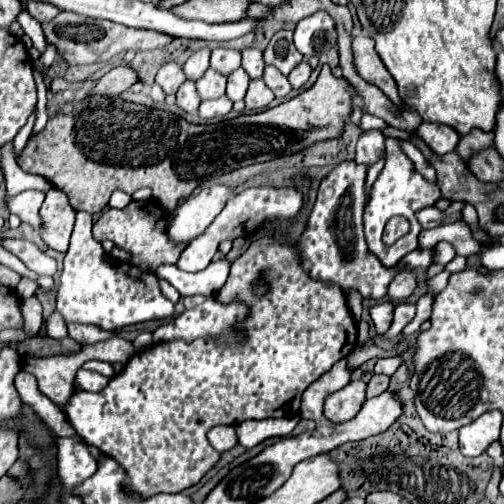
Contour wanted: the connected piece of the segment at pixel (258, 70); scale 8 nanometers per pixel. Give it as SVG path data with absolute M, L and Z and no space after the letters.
M245 48L243 50L243 64L241 64L247 74L255 80L255 78L261 78L263 76L263 70L265 70L265 62L263 62L263 52L257 50L257 48Z

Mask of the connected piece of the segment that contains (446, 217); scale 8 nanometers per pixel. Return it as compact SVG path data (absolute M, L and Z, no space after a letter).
M425 208L425 210L417 212L417 218L419 218L419 222L421 222L423 228L435 228L435 226L441 226L441 224L463 220L463 214L461 212L445 214L439 208Z

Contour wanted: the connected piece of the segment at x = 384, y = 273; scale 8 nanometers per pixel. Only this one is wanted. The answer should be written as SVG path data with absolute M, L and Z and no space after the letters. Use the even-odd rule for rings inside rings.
M341 162L321 182L317 202L309 216L307 230L303 232L297 248L303 270L325 282L335 282L343 290L355 288L363 298L379 300L387 294L387 286L395 276L395 268L385 268L365 244L363 234L363 204L365 204L365 174L367 168L355 162Z

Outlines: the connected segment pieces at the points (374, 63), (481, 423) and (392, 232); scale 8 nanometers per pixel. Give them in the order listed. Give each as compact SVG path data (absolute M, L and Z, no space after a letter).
M355 36L353 38L353 56L355 56L355 68L359 76L377 86L379 90L385 92L385 95L398 107L403 106L399 100L397 84L393 76L383 68L383 62L379 60L379 54L375 52L375 42L367 36Z
M485 412L475 422L459 428L459 446L463 456L479 456L489 448L491 442L497 442L501 422L501 412Z
M395 216L385 226L385 240L399 240L407 232L409 232L409 220L403 216Z

